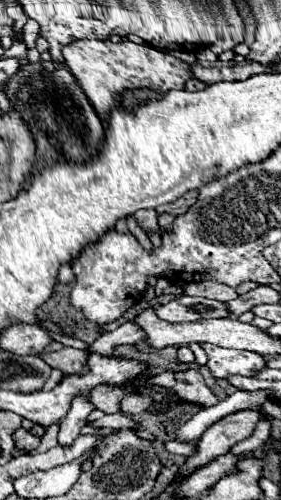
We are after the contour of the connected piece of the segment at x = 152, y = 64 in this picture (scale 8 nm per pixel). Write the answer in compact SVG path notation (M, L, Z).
M79 39L63 47L63 57L77 83L81 83L87 99L93 103L103 125L107 125L109 111L119 105L123 91L147 87L157 93L167 93L169 89L185 89L185 81L193 77L191 63L181 61L151 45L139 45L129 39Z

